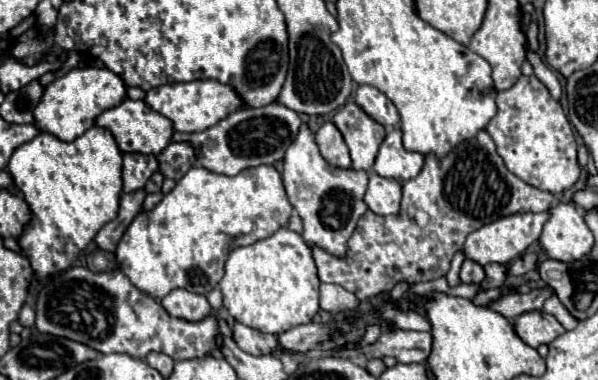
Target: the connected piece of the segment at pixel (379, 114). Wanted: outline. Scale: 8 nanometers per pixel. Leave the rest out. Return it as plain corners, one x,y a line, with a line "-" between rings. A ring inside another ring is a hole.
361,85
357,89
355,95
355,103
367,113
371,115
377,123
381,123
383,127
399,127
401,125
401,117
397,107
391,103
391,99
381,93
377,87
371,85

